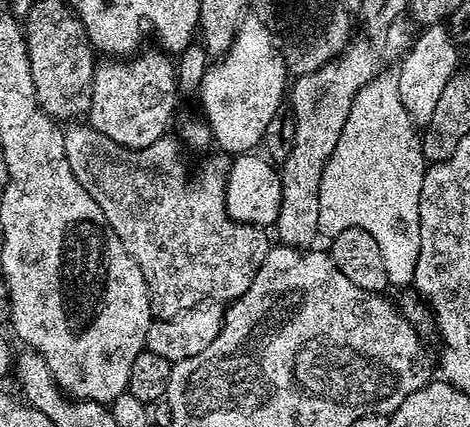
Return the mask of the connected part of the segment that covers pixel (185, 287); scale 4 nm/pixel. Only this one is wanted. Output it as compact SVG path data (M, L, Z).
M89 124L67 129L65 135L68 164L76 180L80 180L96 204L102 206L108 224L120 236L128 256L136 260L150 293L151 311L158 318L174 318L202 302L226 304L248 291L272 242L266 239L265 229L235 222L226 211L228 162L225 157L208 159L195 172L194 179L186 182L186 166L182 163L183 147L177 137L161 138L143 150L127 150L108 140L108 136L96 132Z

